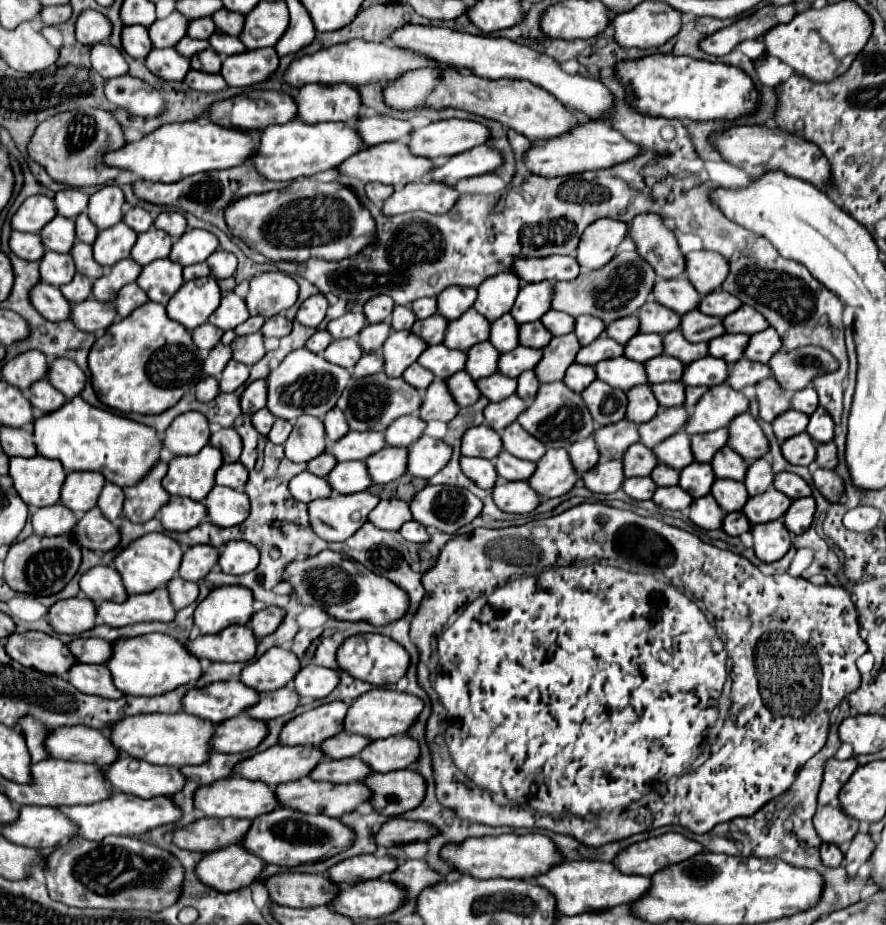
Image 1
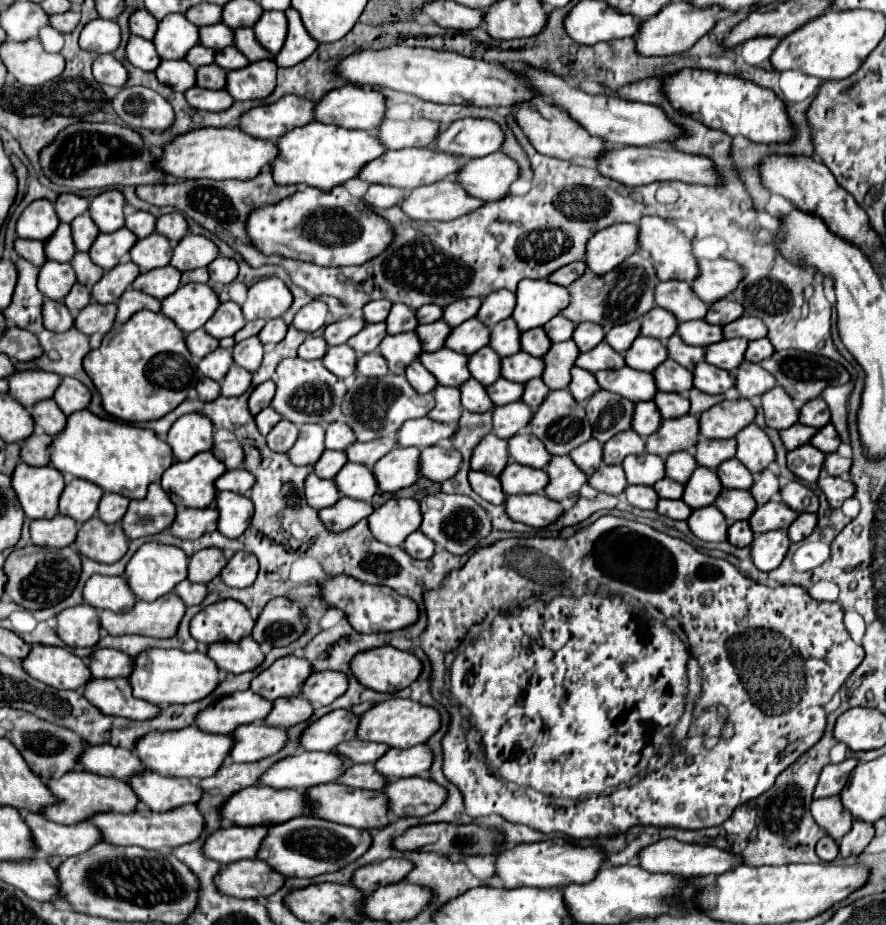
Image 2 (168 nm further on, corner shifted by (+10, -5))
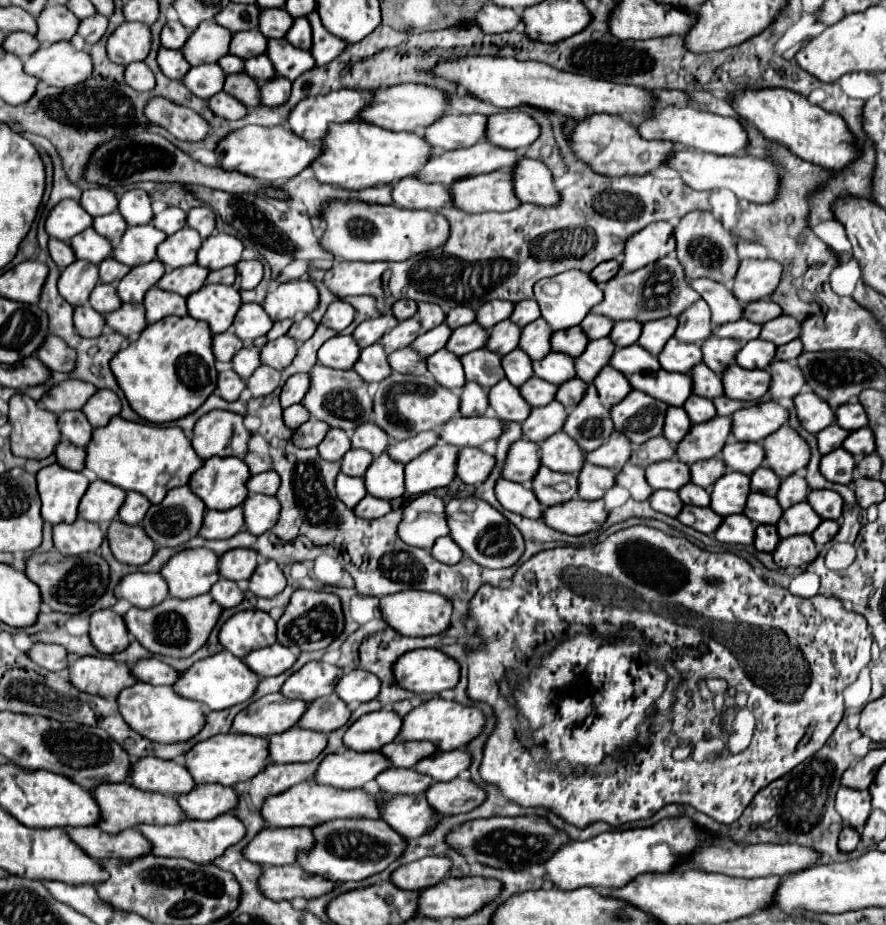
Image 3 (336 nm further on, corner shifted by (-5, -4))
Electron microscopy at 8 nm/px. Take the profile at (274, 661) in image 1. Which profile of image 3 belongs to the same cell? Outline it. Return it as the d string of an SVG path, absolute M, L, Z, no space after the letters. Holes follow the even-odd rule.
M307 662L301 670L293 672L281 686L281 694L287 698L311 702L319 696L329 696L341 678L341 670L327 662Z

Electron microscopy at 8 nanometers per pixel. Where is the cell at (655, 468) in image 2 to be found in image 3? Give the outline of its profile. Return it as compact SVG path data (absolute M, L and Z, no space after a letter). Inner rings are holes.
M663 460L655 462L645 470L647 482L653 490L679 490L683 484L689 482L689 466L675 460Z

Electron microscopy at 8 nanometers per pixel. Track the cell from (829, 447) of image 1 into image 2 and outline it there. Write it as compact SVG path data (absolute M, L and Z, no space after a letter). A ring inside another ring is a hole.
M832 453L826 457L826 463L824 463L824 469L830 473L830 475L836 475L836 477L842 477L842 475L848 475L852 467L852 459L846 459L846 457L840 457L838 453Z

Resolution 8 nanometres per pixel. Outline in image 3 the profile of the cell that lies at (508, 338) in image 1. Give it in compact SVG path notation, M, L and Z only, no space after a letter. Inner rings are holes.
M543 318L527 324L521 328L521 338L519 338L519 348L531 356L531 360L541 360L551 352L549 338L551 338L551 328Z

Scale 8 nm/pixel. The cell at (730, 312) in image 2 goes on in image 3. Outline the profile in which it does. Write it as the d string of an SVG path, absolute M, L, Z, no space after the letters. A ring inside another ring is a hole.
M757 300L753 304L747 304L745 312L743 312L743 318L751 320L755 324L769 322L769 320L773 320L777 316L781 316L781 308L771 300Z

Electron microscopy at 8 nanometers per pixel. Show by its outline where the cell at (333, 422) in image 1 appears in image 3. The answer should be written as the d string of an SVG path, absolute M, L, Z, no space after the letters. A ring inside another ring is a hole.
M367 422L367 424L361 424L359 428L355 428L355 432L351 434L351 444L353 444L353 448L369 450L377 458L387 448L387 434L373 422Z

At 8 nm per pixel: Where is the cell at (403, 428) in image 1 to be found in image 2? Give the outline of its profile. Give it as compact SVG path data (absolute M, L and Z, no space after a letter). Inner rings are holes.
M420 417L406 421L404 429L400 429L398 433L398 445L402 447L414 445L418 449L426 449L442 439L450 439L456 431L458 431L458 423L438 423L432 421L430 417Z

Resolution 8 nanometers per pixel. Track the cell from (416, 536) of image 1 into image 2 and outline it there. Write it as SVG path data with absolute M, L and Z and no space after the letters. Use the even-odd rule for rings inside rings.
M422 531L412 533L404 543L404 549L414 559L430 559L434 555L434 543Z

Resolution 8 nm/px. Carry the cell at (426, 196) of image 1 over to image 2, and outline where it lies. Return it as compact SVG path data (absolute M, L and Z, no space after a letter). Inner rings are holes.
M450 177L414 189L400 203L404 213L408 213L412 219L422 221L452 221L476 211L482 205L482 199L476 199L470 193L466 193L466 189Z

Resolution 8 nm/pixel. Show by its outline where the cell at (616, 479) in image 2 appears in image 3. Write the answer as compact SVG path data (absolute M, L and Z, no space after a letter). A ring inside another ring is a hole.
M625 464L623 470L615 476L615 484L623 486L631 492L633 500L647 500L653 492L653 488L645 480L645 470L633 464Z

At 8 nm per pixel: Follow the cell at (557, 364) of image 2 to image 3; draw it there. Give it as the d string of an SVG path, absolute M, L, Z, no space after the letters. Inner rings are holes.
M609 338L591 340L591 344L587 344L583 356L575 358L577 378L587 380L587 384L591 384L593 378L599 374L599 370L609 362L613 350L615 350L615 346Z

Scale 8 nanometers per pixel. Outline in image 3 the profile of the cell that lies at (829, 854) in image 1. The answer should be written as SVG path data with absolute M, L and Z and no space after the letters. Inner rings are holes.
M845 826L841 830L841 834L839 834L839 850L849 854L849 852L853 852L857 848L857 844L859 844L859 832L855 832L853 828Z

